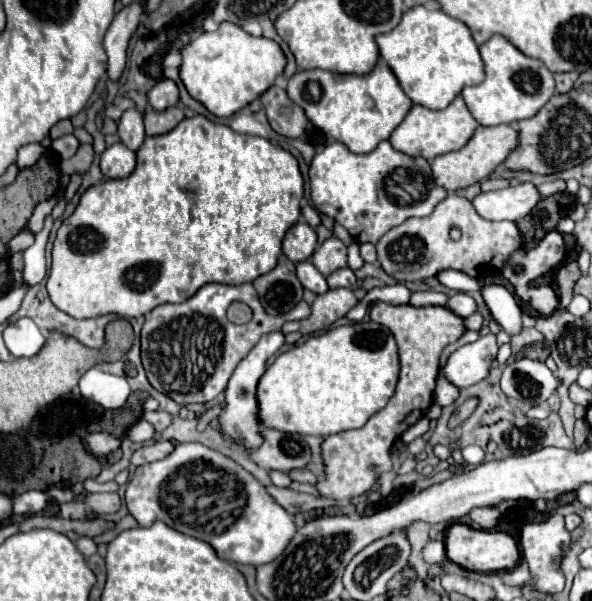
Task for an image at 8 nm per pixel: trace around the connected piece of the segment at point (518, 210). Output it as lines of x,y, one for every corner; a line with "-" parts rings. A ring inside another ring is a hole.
519,184
519,186
509,186
505,190
481,192
471,200
475,212
481,218
511,220
511,222
527,216
537,202
539,202
539,192
533,184

